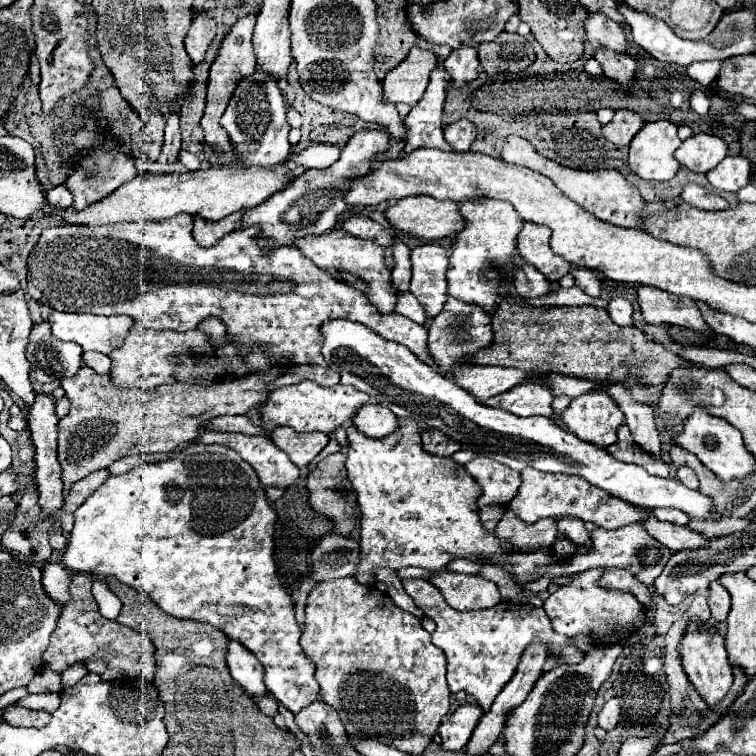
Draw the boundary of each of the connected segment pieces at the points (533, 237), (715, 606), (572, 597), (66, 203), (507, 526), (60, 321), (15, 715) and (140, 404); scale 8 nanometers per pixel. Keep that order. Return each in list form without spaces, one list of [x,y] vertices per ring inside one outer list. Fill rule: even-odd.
[[[525,223],[519,233],[517,251],[527,263],[531,263],[551,283],[555,283],[571,271],[571,265],[569,265],[569,261],[565,261],[563,257],[559,257],[551,251],[549,237],[551,237],[549,227],[537,225],[537,223]]]
[[[719,583],[709,585],[709,595],[707,595],[709,607],[711,607],[711,617],[715,623],[723,623],[727,619],[727,613],[731,609],[731,597]]]
[[[599,569],[583,571],[583,573],[575,575],[569,585],[559,587],[555,593],[551,593],[545,599],[543,609],[545,609],[547,617],[551,619],[553,631],[557,631],[565,637],[573,637],[577,633],[587,633],[587,635],[593,637],[593,641],[597,645],[625,643],[627,641],[627,639],[609,639],[609,637],[605,637],[605,627],[619,629],[621,625],[629,625],[633,633],[643,631],[645,637],[651,637],[655,633],[655,625],[651,625],[651,627],[647,625],[647,615],[643,615],[643,605],[631,593],[601,589],[597,585],[597,579],[601,575],[603,575],[603,571],[599,571]]]
[[[57,185],[49,191],[45,191],[45,195],[47,195],[47,203],[51,203],[57,211],[59,211],[59,207],[71,207],[71,203],[73,203],[71,193],[65,185]]]
[[[505,505],[505,513],[501,517],[501,521],[497,523],[497,529],[493,531],[499,539],[511,543],[511,549],[513,551],[535,551],[535,549],[549,549],[553,547],[553,543],[557,541],[559,537],[559,531],[557,531],[557,519],[539,519],[539,523],[523,523],[521,519],[515,519],[515,515],[511,515],[511,511],[507,511],[507,505]]]
[[[51,311],[47,315],[51,331],[61,341],[79,343],[83,351],[99,351],[109,355],[119,349],[133,325],[127,315],[119,317],[99,317],[99,315],[79,315]]]
[[[19,705],[7,707],[7,713],[3,713],[3,719],[15,727],[45,727],[49,723],[49,713],[43,711],[31,711]]]
[[[81,367],[73,377],[63,379],[61,387],[65,395],[71,401],[69,413],[59,419],[57,425],[57,457],[63,469],[63,485],[65,493],[69,493],[71,485],[85,475],[97,471],[97,469],[107,469],[111,463],[115,463],[121,457],[127,455],[139,455],[139,453],[169,453],[181,443],[197,439],[201,425],[207,419],[219,417],[219,415],[245,415],[251,407],[263,405],[269,397],[269,383],[273,383],[279,375],[269,375],[269,373],[249,373],[239,379],[223,379],[217,381],[215,385],[201,387],[201,385],[191,385],[191,383],[173,383],[173,385],[159,385],[155,389],[123,389],[115,387],[111,383],[109,375],[99,375],[89,367]]]

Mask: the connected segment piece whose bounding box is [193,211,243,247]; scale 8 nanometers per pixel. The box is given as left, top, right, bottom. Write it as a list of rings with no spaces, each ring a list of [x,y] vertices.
[[[243,211],[231,213],[219,221],[205,221],[205,219],[195,219],[193,223],[193,237],[201,247],[213,247],[215,241],[223,239],[227,233],[231,233],[237,227],[237,219],[241,219]]]

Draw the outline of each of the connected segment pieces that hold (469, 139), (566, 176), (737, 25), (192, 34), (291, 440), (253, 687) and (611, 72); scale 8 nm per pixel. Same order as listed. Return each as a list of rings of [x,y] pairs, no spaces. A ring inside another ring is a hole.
[[[459,119],[445,127],[445,139],[453,147],[453,151],[469,151],[475,137],[477,137],[477,129],[467,119]]]
[[[507,137],[503,139],[503,149],[501,149],[501,159],[515,163],[515,165],[523,165],[529,167],[537,173],[543,173],[545,177],[553,179],[553,183],[575,203],[579,203],[581,207],[585,207],[587,211],[591,211],[597,219],[607,221],[611,225],[619,225],[619,227],[631,227],[631,229],[643,229],[643,221],[641,221],[641,211],[645,207],[643,197],[639,195],[637,187],[631,185],[617,169],[603,169],[603,171],[575,171],[575,169],[567,169],[543,155],[539,155],[535,151],[535,147],[531,145],[531,141],[521,139],[521,137]]]
[[[619,7],[619,11],[625,15],[625,23],[631,29],[633,41],[637,45],[641,45],[651,57],[655,57],[657,61],[663,63],[677,63],[687,67],[693,61],[709,61],[709,59],[727,59],[733,55],[747,55],[747,53],[755,53],[755,43],[753,43],[753,27],[755,27],[755,11],[751,9],[739,9],[739,11],[731,11],[725,13],[721,17],[721,21],[717,23],[717,27],[701,41],[687,41],[687,39],[679,39],[671,27],[667,23],[661,23],[659,19],[651,19],[647,13],[639,13],[633,11],[629,7]]]
[[[195,13],[191,29],[185,35],[185,49],[193,63],[201,63],[205,59],[207,45],[211,43],[213,37],[215,37],[215,21],[207,15]]]
[[[275,427],[269,437],[299,469],[307,467],[329,441],[325,433],[297,433],[289,427]]]
[[[237,641],[229,643],[229,649],[227,649],[227,667],[231,671],[231,677],[235,679],[235,683],[239,683],[239,687],[243,689],[243,693],[247,697],[257,701],[257,699],[267,695],[267,687],[263,683],[265,671],[261,667],[261,663],[255,659],[255,655],[251,655]]]
[[[597,47],[595,59],[603,67],[603,73],[623,85],[627,85],[633,79],[635,73],[635,59],[625,55],[625,53],[615,53],[609,51],[607,47]]]

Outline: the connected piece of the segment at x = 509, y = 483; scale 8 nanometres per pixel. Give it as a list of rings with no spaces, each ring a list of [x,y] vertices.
[[[487,457],[469,461],[465,469],[481,487],[481,495],[477,499],[479,509],[487,505],[505,505],[517,495],[521,483],[521,475],[517,471],[511,471],[509,467],[503,467]]]

